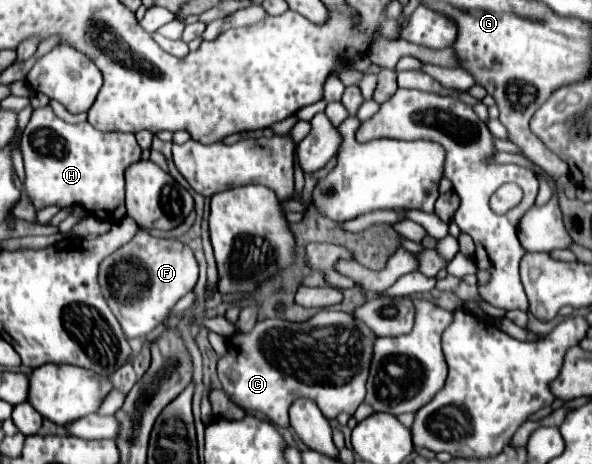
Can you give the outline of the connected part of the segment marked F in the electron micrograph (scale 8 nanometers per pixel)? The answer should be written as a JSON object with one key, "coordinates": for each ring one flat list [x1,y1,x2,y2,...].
{"coordinates":[[138,228,130,242,102,260,98,280,124,334,128,338,138,338,150,334,158,324,168,320,172,306,196,286,198,262,192,250,180,240,154,238]]}

